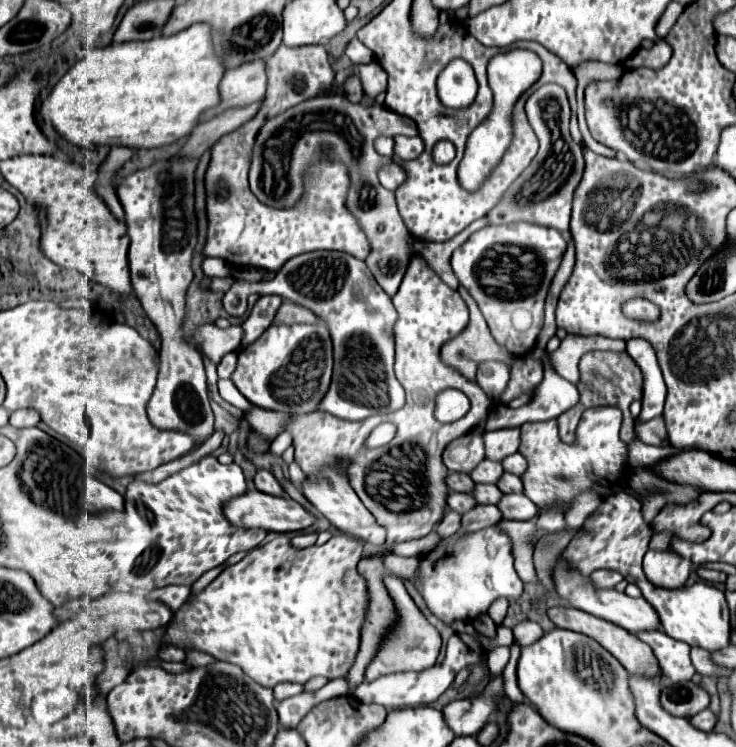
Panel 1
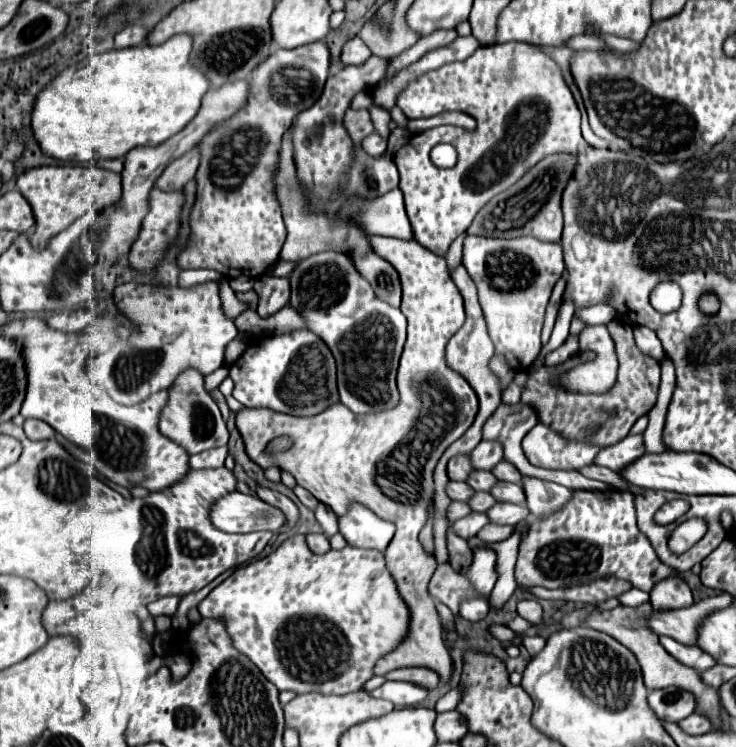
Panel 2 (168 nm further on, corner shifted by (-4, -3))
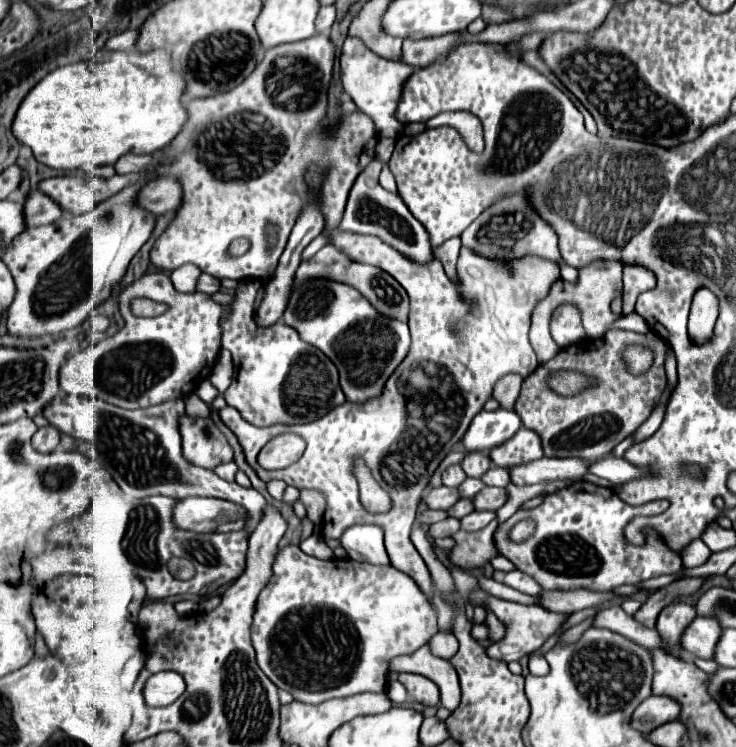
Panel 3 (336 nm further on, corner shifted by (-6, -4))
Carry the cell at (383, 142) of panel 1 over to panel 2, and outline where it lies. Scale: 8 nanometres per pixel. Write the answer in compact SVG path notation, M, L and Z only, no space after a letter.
M372 133L372 135L368 135L368 137L364 139L362 145L364 145L364 151L368 151L370 155L384 155L388 141L382 139L378 133Z

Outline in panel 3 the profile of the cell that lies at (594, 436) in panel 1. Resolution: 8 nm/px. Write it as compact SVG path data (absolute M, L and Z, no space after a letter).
M520 428L518 436L512 436L506 440L506 444L500 444L498 448L492 448L488 452L494 466L500 468L512 468L516 464L524 464L528 460L538 460L544 456L542 444L536 432L528 428Z

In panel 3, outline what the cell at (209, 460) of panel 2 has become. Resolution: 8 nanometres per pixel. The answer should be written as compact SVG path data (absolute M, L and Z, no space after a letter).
M228 462L228 464L222 464L222 466L218 466L214 472L216 472L220 478L224 478L224 480L230 480L230 482L234 482L234 476L236 476L236 472L238 472L238 466L236 466L234 462Z

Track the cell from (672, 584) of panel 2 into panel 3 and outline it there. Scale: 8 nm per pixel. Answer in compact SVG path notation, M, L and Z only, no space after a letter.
M682 602L670 604L660 612L656 630L662 636L662 640L666 640L666 644L670 644L672 648L674 646L682 648L682 644L680 644L682 632L688 628L688 624L694 620L694 616L696 616L694 606L682 604Z

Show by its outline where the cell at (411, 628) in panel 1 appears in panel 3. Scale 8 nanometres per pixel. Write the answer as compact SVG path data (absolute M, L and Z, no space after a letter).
M400 674L398 680L416 702L424 706L436 706L440 702L440 690L432 680L422 678L420 674Z

